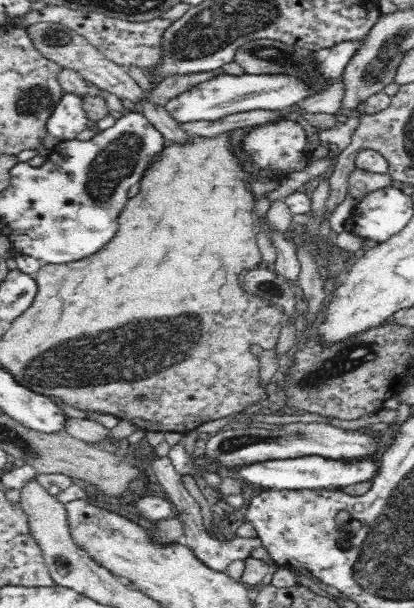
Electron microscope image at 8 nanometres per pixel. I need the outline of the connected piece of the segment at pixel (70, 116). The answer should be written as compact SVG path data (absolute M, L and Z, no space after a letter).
M64 92L48 118L47 133L60 140L74 139L78 133L86 129L88 121L83 110L84 95Z

